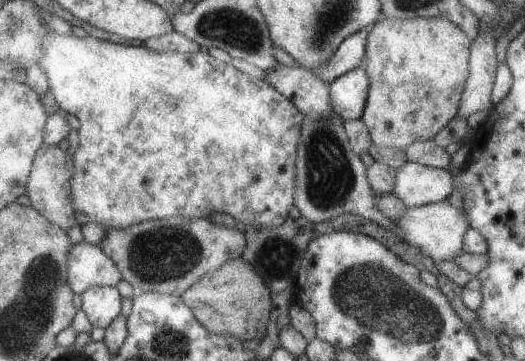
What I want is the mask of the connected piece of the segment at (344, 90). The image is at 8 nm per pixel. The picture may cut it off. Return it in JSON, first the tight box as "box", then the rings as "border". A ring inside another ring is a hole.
{"box":[329,65,369,120],"border":[[[363,65],[344,73],[329,84],[333,111],[343,120],[362,119],[369,97],[369,75]]]}

